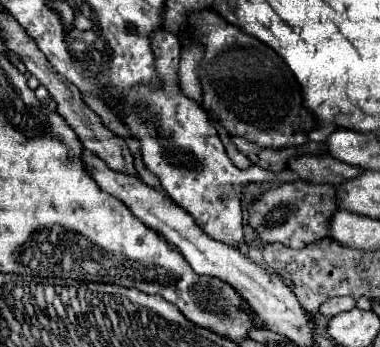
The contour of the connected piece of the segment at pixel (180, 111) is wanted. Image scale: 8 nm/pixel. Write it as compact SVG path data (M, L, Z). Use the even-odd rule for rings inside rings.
M155 34L153 50L157 56L157 70L163 88L153 90L149 86L139 86L127 92L123 122L129 128L131 136L141 142L143 162L153 174L159 176L163 190L183 210L187 210L211 238L217 238L231 246L239 246L239 242L243 242L243 212L239 202L241 186L251 180L271 182L277 178L277 172L269 172L259 166L239 170L229 160L223 142L217 138L217 130L209 124L207 112L199 108L197 102L183 96L179 88L179 48L179 38L175 34Z

